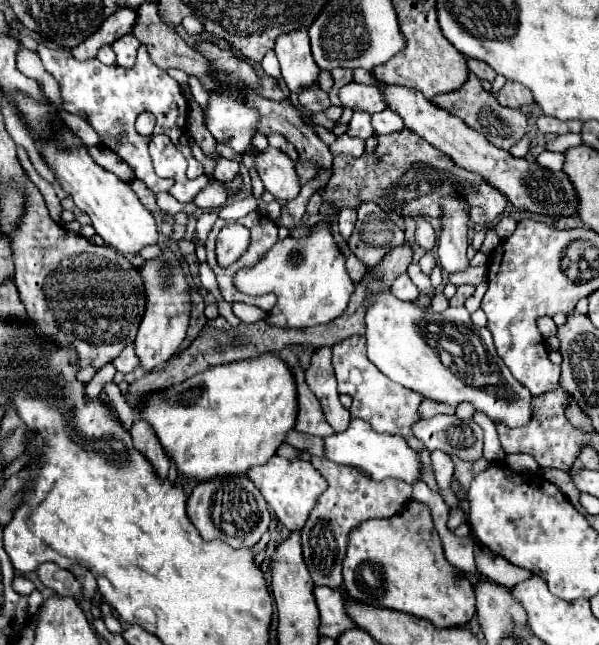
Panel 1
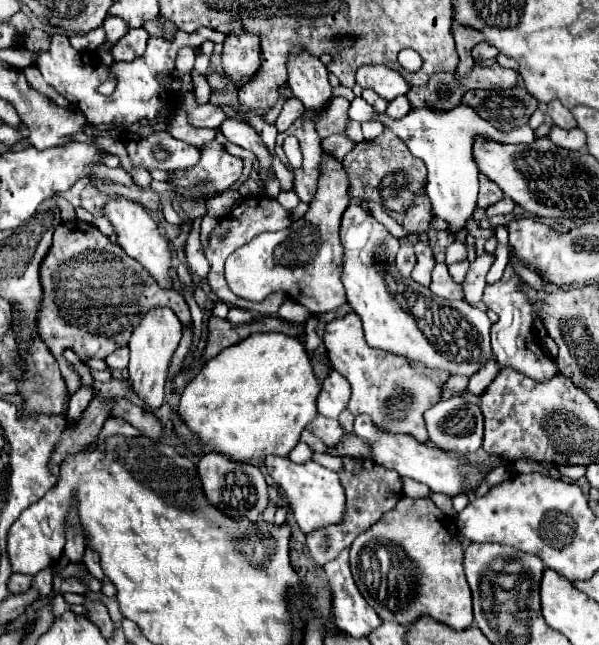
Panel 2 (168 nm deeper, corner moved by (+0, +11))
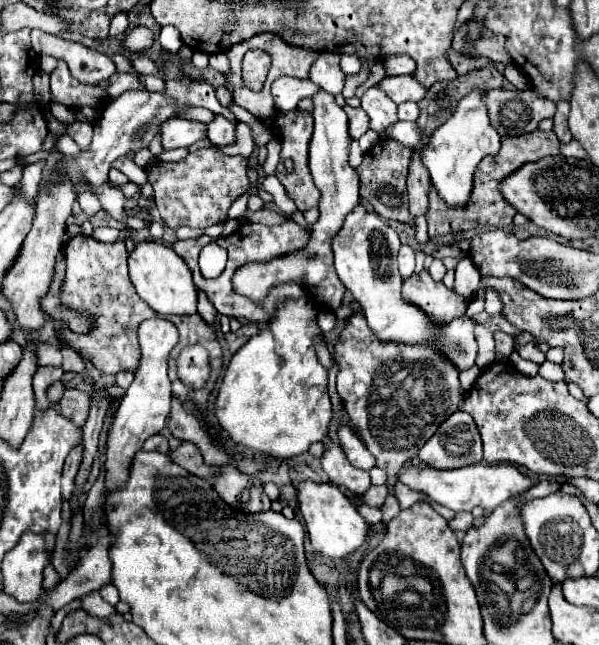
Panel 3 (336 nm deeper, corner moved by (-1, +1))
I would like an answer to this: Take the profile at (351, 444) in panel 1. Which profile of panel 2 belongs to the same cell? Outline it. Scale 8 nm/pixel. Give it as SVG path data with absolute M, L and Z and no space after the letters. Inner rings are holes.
M356 416L356 424L354 424L354 432L356 436L364 438L370 446L372 452L372 460L384 468L396 470L402 478L414 478L416 482L422 482L426 486L430 486L432 492L444 492L450 496L456 496L460 492L464 492L468 486L478 488L482 482L482 474L486 472L486 468L470 464L470 462L462 462L458 456L444 452L436 446L426 446L418 440L414 440L408 434L392 434L392 432L384 432L380 428L376 428L376 424L372 424L370 416Z

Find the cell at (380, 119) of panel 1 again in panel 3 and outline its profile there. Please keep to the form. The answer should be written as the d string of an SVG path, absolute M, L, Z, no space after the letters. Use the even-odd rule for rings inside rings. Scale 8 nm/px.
M405 102L399 106L399 120L409 120L415 122L419 116L419 108L415 102Z

